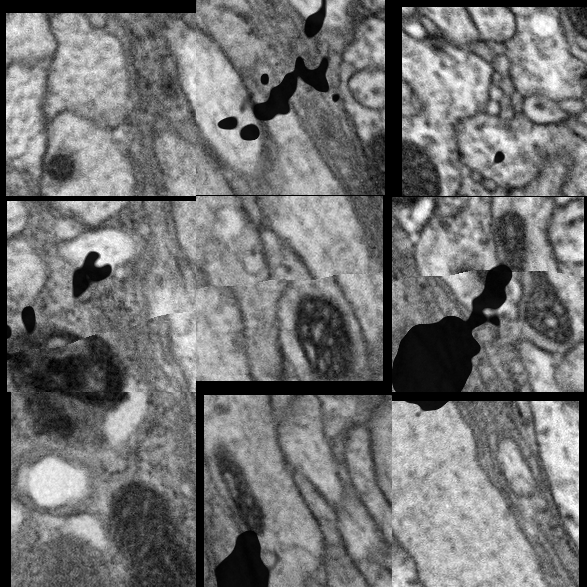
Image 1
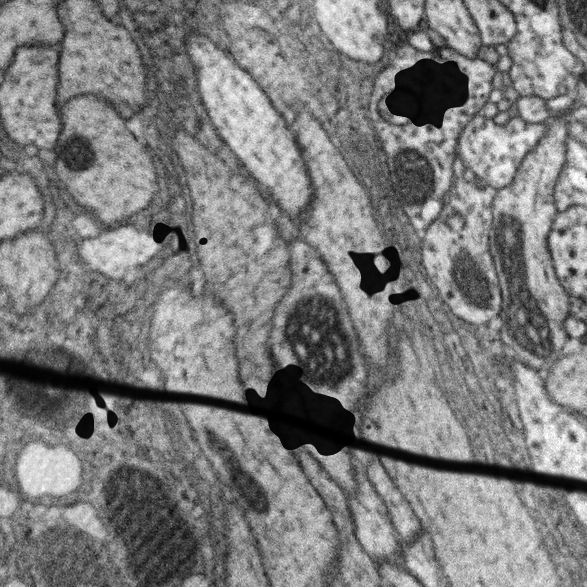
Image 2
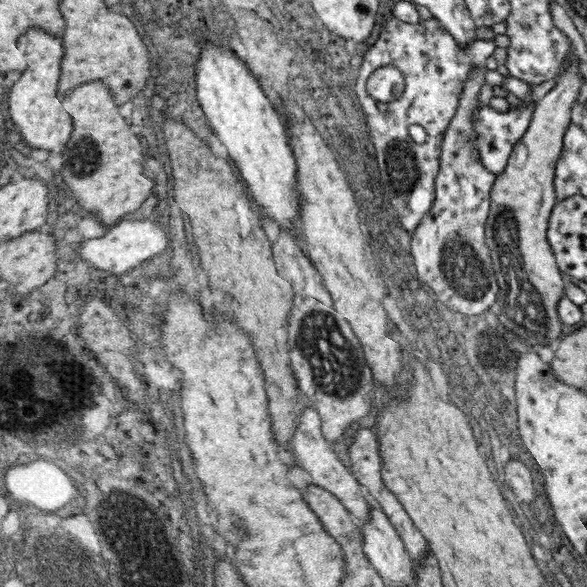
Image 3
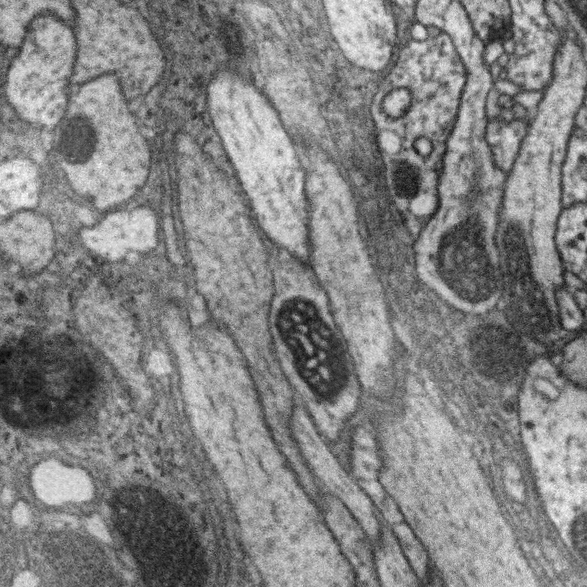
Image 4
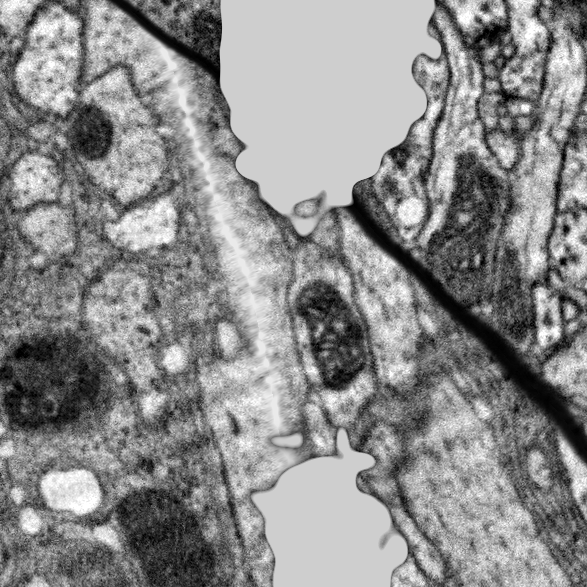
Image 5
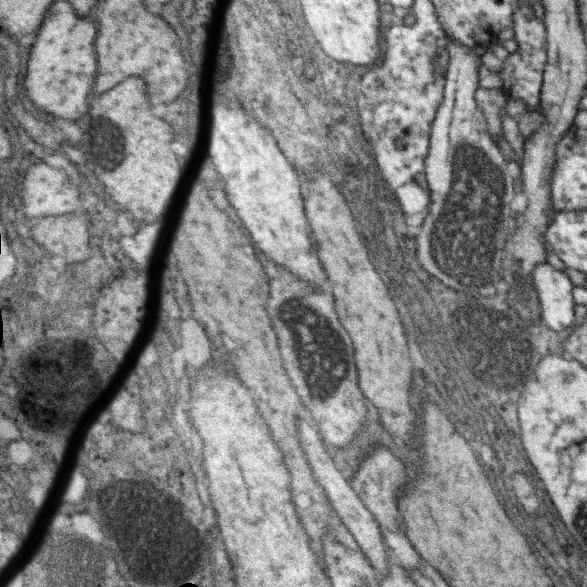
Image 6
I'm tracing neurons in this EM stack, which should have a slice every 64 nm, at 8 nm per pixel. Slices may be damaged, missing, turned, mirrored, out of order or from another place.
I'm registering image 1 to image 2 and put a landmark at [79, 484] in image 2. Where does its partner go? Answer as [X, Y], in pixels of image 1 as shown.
[89, 496]

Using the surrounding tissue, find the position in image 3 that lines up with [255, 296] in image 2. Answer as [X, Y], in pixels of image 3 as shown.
[264, 300]

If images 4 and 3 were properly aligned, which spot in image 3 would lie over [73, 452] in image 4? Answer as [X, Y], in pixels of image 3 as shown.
[63, 455]

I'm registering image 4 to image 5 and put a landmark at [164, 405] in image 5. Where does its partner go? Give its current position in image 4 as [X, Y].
[155, 406]

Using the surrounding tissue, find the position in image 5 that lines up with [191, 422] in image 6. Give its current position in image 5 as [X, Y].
[219, 429]

